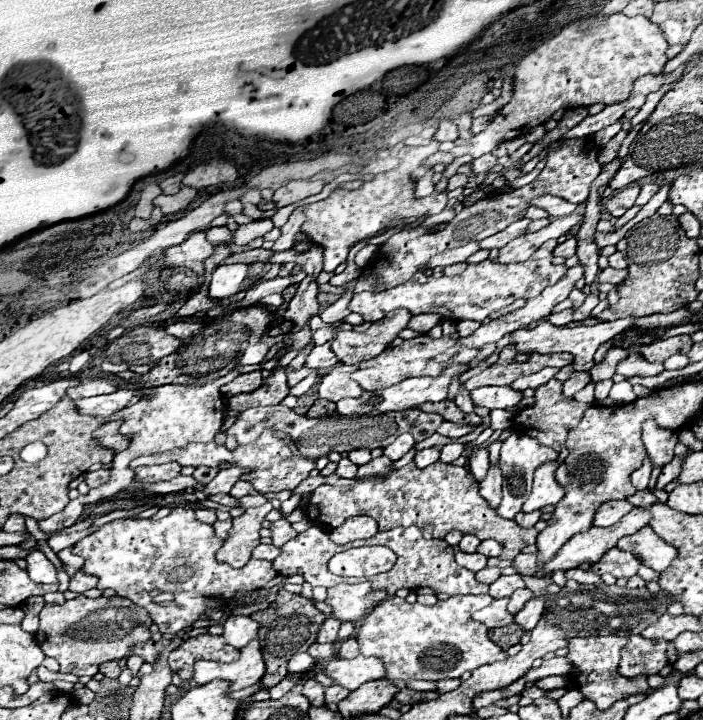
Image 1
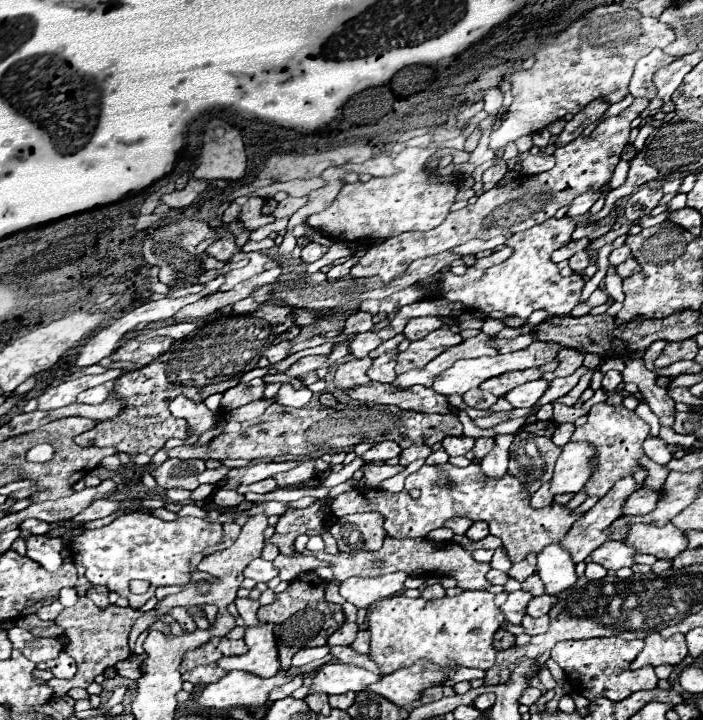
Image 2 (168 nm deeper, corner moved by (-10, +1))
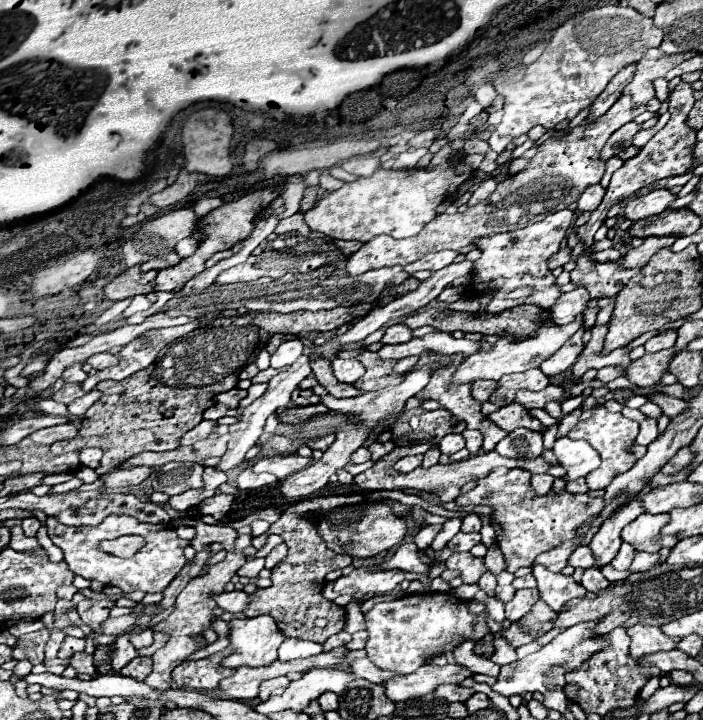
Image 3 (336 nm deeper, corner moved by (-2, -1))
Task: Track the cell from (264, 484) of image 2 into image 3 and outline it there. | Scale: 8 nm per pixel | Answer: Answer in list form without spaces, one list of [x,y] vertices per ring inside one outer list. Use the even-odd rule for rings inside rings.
[[[245,468],[239,478],[237,478],[237,486],[241,490],[253,490],[253,488],[261,488],[267,484],[277,482],[277,478],[273,474],[255,474],[251,468]]]

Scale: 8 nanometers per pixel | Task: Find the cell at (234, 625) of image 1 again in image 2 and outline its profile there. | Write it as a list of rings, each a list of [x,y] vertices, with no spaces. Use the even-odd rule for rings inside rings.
[[[237,598],[235,606],[239,610],[239,616],[245,620],[245,626],[259,626],[257,620],[257,610],[259,610],[259,602],[257,600],[249,600],[249,598]]]

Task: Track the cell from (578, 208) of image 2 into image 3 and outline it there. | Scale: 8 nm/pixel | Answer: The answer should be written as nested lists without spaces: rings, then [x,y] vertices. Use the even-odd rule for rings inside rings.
[[[595,184],[595,186],[587,188],[587,190],[581,194],[579,202],[577,202],[577,210],[579,210],[579,212],[585,212],[585,210],[593,212],[593,210],[601,204],[603,196],[605,196],[605,188],[603,188],[601,184]]]

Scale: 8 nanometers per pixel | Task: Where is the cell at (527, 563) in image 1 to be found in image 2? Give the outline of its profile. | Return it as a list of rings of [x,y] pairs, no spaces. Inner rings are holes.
[[[521,560],[521,562],[513,564],[511,570],[509,570],[509,576],[517,578],[519,582],[523,582],[523,580],[525,580],[527,576],[531,576],[531,574],[537,574],[537,566],[531,566],[527,560]]]

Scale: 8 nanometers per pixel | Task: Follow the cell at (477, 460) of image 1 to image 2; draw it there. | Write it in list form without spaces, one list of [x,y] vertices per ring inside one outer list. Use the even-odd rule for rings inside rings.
[[[477,438],[477,444],[473,448],[475,452],[475,460],[483,460],[495,446],[495,440],[493,438]]]

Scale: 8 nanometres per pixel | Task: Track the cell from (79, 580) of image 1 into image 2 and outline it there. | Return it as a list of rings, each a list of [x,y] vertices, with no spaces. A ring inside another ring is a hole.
[[[93,586],[93,588],[89,588],[87,590],[87,598],[91,598],[99,608],[103,606],[109,606],[111,602],[109,602],[109,598],[107,598],[107,594],[109,594],[109,590],[107,588],[99,588],[99,586]]]

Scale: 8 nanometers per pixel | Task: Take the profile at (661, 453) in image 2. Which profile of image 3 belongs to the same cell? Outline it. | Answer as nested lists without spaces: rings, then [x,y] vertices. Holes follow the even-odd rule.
[[[645,418],[645,420],[641,422],[641,432],[639,432],[639,436],[637,436],[637,444],[649,446],[649,442],[657,438],[657,434],[659,434],[659,430],[657,430],[657,420],[655,420],[655,418]]]

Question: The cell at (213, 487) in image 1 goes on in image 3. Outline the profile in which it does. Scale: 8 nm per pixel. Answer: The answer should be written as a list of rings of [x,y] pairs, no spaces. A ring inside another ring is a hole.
[[[283,454],[283,458],[261,458],[261,460],[257,460],[253,464],[253,472],[257,472],[257,474],[259,472],[271,472],[279,480],[283,480],[289,474],[303,470],[309,462],[311,462],[311,458],[303,458],[299,454]]]

